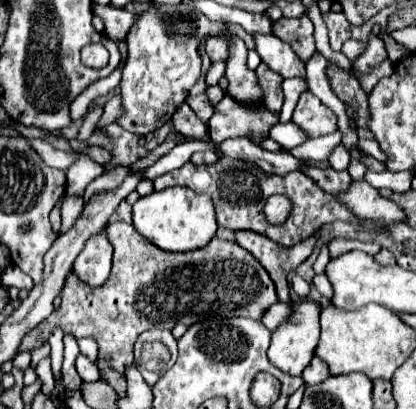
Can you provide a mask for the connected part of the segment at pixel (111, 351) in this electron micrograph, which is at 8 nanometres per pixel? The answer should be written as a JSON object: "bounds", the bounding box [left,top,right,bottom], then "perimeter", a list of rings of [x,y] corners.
{"bounds":[20,223,278,373],"perimeter":[[[108,223],[106,225],[106,235],[114,247],[114,261],[112,261],[112,273],[108,281],[98,287],[90,289],[84,285],[76,275],[68,275],[64,289],[62,289],[62,303],[54,313],[44,319],[36,329],[30,329],[24,335],[24,341],[20,343],[20,353],[28,351],[32,353],[34,349],[40,349],[48,343],[48,337],[54,329],[62,329],[68,335],[74,335],[76,339],[80,337],[94,337],[98,341],[98,359],[108,361],[108,365],[124,373],[128,365],[134,363],[134,343],[140,333],[148,329],[174,329],[176,323],[184,323],[186,327],[194,325],[196,321],[212,319],[212,317],[250,317],[250,319],[260,319],[260,315],[278,301],[276,289],[272,279],[268,277],[266,269],[238,243],[230,243],[224,239],[214,237],[206,247],[188,251],[188,253],[168,253],[146,241],[132,223]]]}

